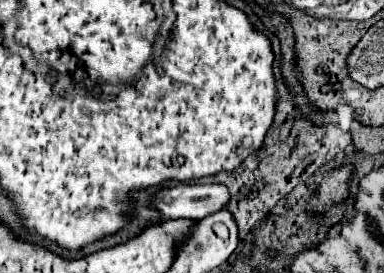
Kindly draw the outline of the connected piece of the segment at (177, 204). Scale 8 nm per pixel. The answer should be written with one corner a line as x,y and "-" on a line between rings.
177,185
163,189
151,205
159,209
165,219
203,219
211,213
225,209
231,201
229,189
225,185

